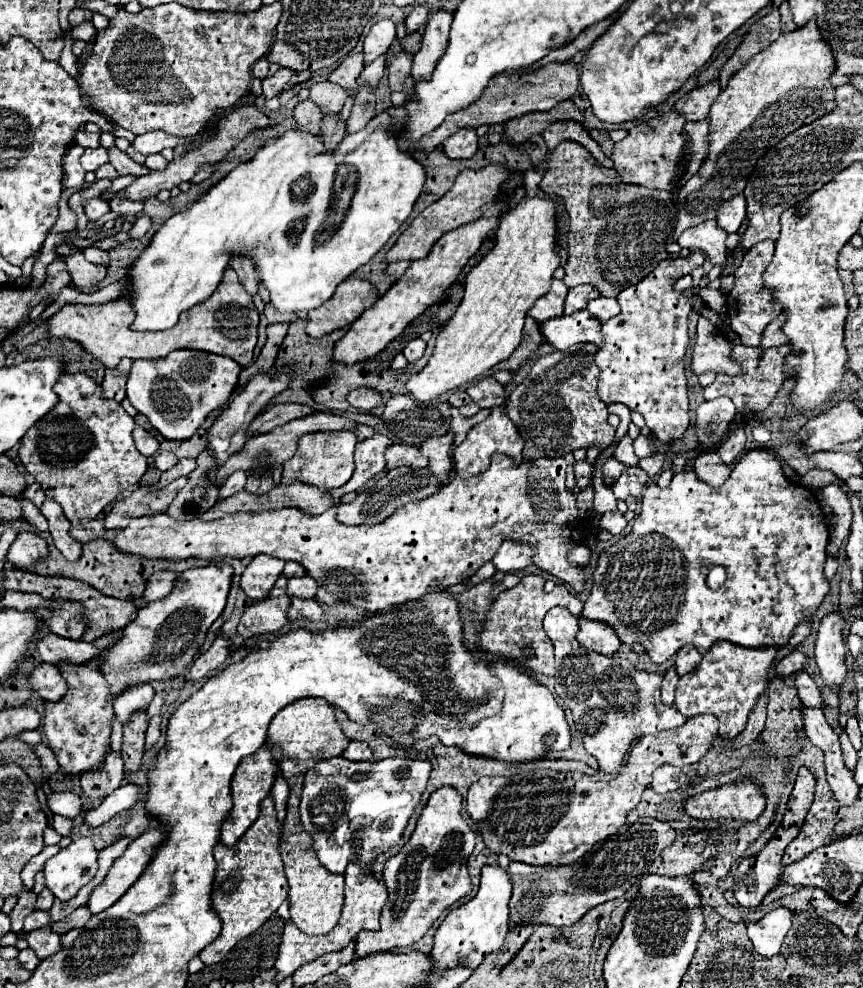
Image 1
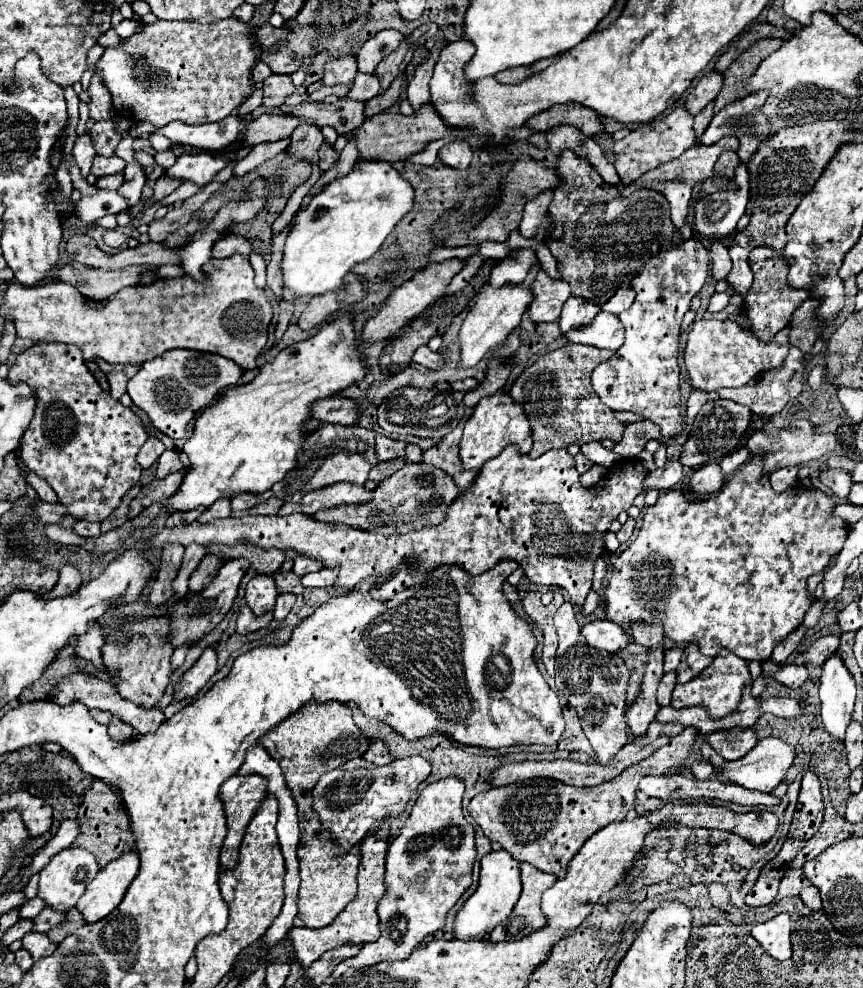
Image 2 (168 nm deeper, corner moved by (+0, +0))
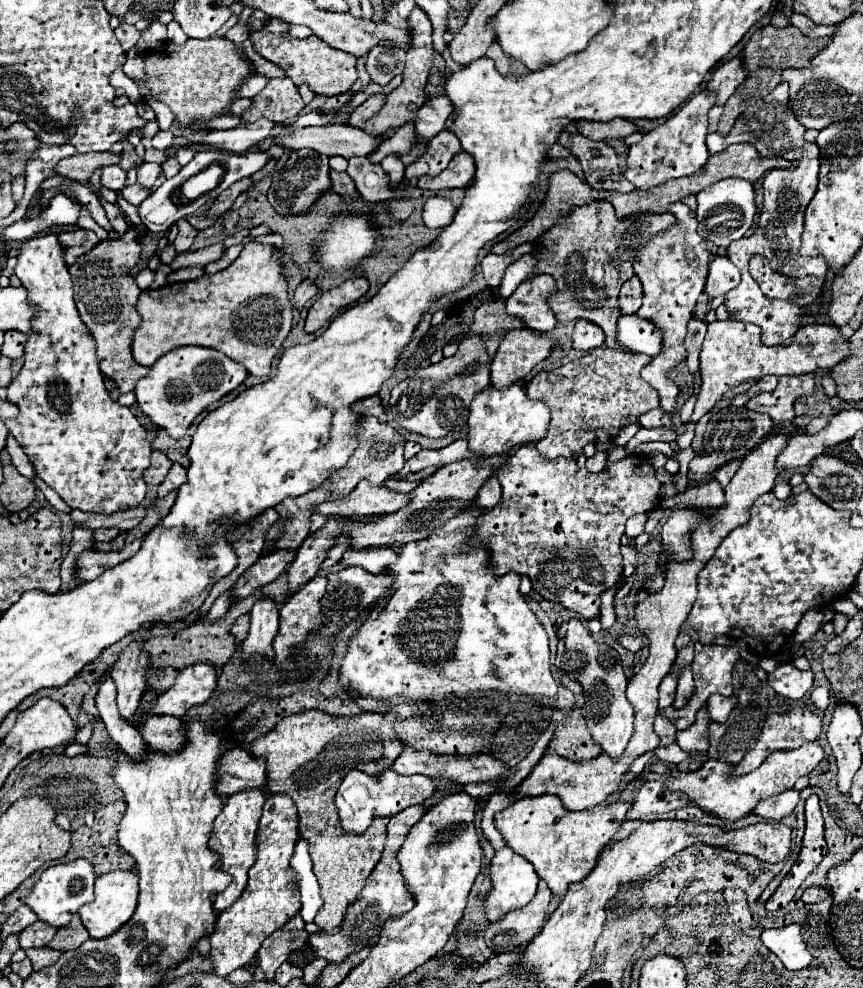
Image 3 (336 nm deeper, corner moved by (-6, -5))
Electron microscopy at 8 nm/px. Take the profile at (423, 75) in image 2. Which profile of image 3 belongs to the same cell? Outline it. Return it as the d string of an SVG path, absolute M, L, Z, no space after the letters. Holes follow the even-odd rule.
M429 96L425 104L417 110L415 134L423 140L437 136L449 118L449 100L443 96Z

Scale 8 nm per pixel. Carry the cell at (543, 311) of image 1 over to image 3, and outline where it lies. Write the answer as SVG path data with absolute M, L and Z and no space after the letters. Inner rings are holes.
M539 274L533 280L525 280L507 300L507 314L519 316L527 328L535 332L549 332L555 328L557 318L549 306L549 298L557 292L557 286L549 274Z

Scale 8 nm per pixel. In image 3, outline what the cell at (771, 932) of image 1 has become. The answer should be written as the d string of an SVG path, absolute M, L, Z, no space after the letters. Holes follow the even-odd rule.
M787 924L783 928L769 928L763 930L761 942L785 964L789 970L801 970L809 966L811 954L801 940L801 926Z

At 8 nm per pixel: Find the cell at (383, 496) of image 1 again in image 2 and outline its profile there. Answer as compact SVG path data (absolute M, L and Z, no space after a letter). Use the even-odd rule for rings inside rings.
M407 463L403 469L387 477L373 491L373 499L363 505L343 505L333 509L323 509L313 515L313 519L329 525L347 525L353 529L363 529L381 535L403 535L425 525L437 525L447 515L447 509L455 497L459 497L459 487L453 483L451 475L427 463Z

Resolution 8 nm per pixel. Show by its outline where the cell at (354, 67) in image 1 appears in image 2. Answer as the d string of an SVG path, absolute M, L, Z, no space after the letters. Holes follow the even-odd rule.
M343 55L339 59L329 59L323 71L323 85L349 85L355 79L357 63L351 55Z

